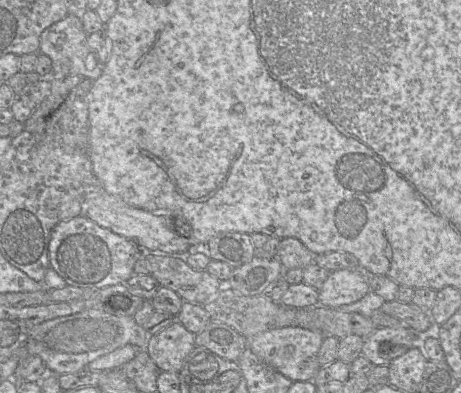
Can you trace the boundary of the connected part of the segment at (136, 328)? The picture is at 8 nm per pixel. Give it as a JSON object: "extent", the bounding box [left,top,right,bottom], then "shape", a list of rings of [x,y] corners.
{"extent":[24,309,149,375],"shape":[[[90,309],[36,325],[29,331],[24,349],[29,356],[39,356],[44,361],[47,373],[64,375],[84,370],[95,359],[128,344],[145,350],[149,338],[144,327],[138,325],[133,317],[119,317]]]}

